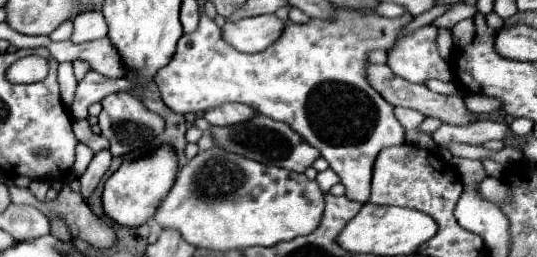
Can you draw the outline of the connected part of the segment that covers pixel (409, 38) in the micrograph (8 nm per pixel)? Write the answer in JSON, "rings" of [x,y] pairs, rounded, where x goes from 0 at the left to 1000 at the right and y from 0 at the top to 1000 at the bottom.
{"rings":[[[788,97],[743,144],[724,198],[721,253],[736,292],[765,323],[788,323],[795,307],[840,319],[844,307],[838,253],[832,253],[814,191],[810,97]]]}

